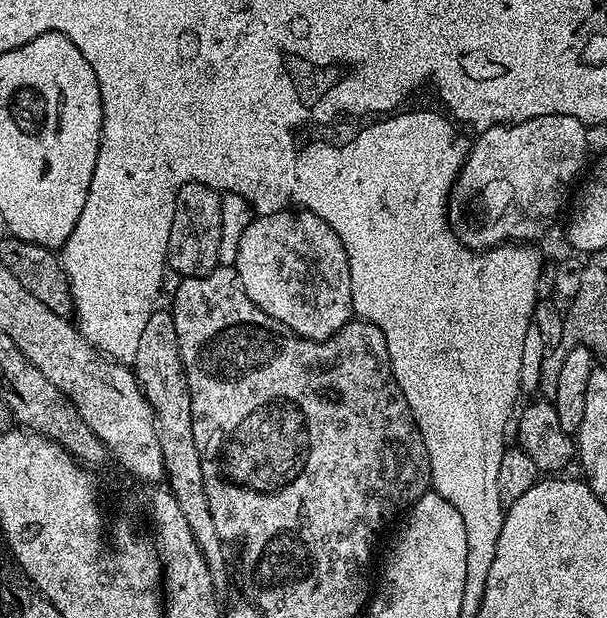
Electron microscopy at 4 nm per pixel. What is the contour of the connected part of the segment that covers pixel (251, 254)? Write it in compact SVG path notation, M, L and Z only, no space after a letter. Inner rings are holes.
M288 209L272 215L261 215L255 217L241 235L234 264L239 283L254 305L281 322L283 303L287 303L287 299L279 299L279 267L287 267L287 271L291 271L291 279L295 279L295 291L291 291L291 295L295 295L295 319L287 319L287 327L300 339L327 339L352 318L347 254L337 233L333 233L331 226L321 216L306 209ZM297 271L337 271L337 285L311 287L311 279L303 279L303 275ZM319 295L331 295L331 299L319 299ZM303 303L307 303L307 307L303 307ZM303 315L307 315L307 319L303 319Z

